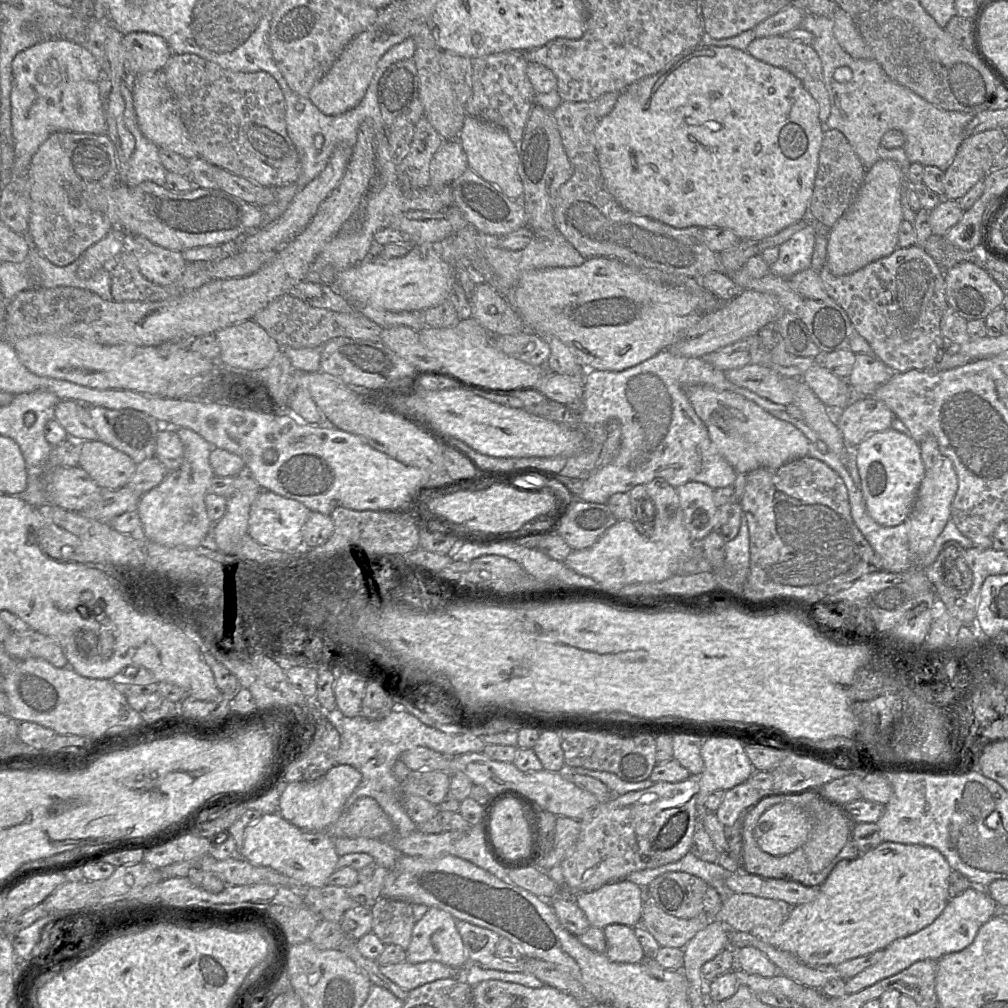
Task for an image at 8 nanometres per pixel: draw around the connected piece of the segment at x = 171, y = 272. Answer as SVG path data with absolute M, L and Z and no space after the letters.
M141 236L130 237L129 249L137 259L141 274L157 285L176 282L187 264L181 252L160 247Z

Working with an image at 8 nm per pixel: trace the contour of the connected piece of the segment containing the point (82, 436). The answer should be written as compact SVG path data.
M60 400L54 412L54 419L66 430L68 438L76 441L97 440L88 406L73 400Z

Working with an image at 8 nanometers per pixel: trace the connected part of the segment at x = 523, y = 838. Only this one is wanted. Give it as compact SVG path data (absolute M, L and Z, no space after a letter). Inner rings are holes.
M513 797L499 800L491 812L491 834L496 847L508 859L527 855L529 830L519 802Z

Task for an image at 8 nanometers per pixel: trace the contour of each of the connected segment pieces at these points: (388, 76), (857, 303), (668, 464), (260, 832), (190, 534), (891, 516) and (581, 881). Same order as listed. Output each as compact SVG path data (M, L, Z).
M413 58L398 61L382 75L377 91L378 105L388 142L389 129L399 115L405 115L413 100L419 97L419 77Z
M915 244L907 248L898 247L889 256L852 274L835 276L826 267L818 273L827 294L846 311L855 329L870 344L874 355L893 372L905 372L932 370L944 352L941 319L948 307L944 272L922 246Z
M662 350L655 356L624 370L587 369L584 374L584 392L582 394L584 411L581 415L581 423L582 425L594 425L604 423L610 418L617 418L621 423L621 444L617 455L609 464L583 480L582 491L576 500L606 504L613 494L629 493L635 486L646 485L654 479L663 479L674 488L688 482L700 482L713 490L732 486L738 473L714 446L706 425L689 402L685 388L691 385L705 385L719 391L734 392L754 402L767 412L780 409L795 419L803 420L801 409L794 403L787 406L774 403L732 383L727 379L725 371L716 368L703 357L680 356L669 350Z
M278 812L264 814L244 831L241 857L254 866L270 867L291 878L301 888L322 887L337 869L338 854L333 837L326 832L299 829Z
M179 427L176 432L184 446L181 466L168 472L158 486L143 494L136 509L141 521L142 537L169 547L197 547L205 541L214 524L205 506L205 496L215 476L209 461L212 446L188 428Z
M892 427L873 433L855 448L861 491L870 516L880 525L893 527L904 522L912 511L926 470L919 443L909 434Z
M690 775L684 781L655 782L647 789L613 795L587 812L580 820L581 831L576 844L561 863L564 886L572 899L579 893L592 892L611 882L625 880L632 872L657 868L684 857L690 851L697 829L696 799L699 790L699 776Z

